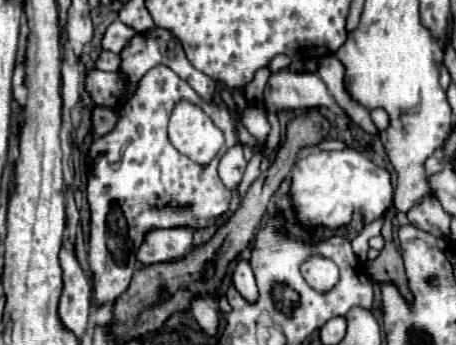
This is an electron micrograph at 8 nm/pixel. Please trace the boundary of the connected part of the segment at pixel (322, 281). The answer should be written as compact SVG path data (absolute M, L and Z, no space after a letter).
M311 254L303 264L301 264L301 274L307 280L307 284L319 292L333 288L337 282L337 264L331 258L325 258L321 254Z

